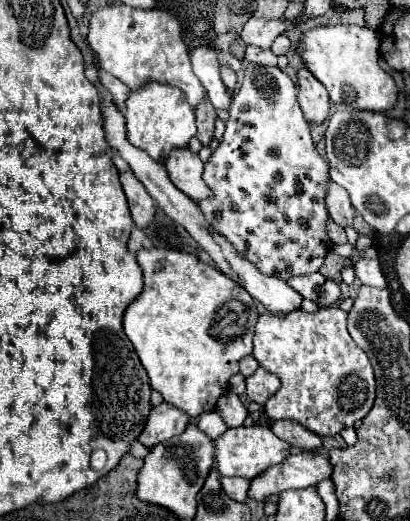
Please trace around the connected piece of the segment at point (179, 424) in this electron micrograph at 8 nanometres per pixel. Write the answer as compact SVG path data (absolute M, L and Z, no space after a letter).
M163 402L151 410L147 426L145 426L143 434L139 436L139 442L145 444L147 448L153 448L155 444L161 444L161 442L181 434L185 430L187 422L189 422L189 418L185 412Z

